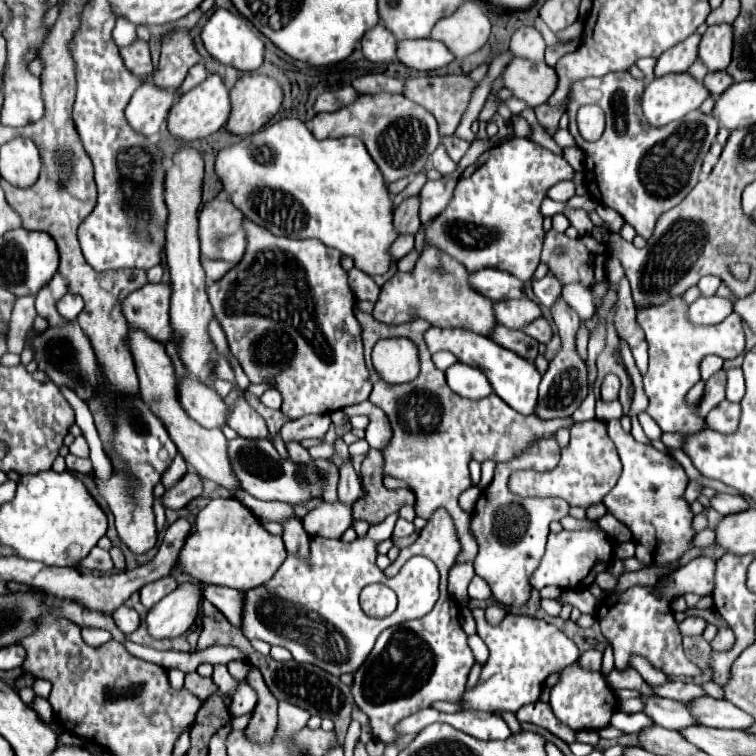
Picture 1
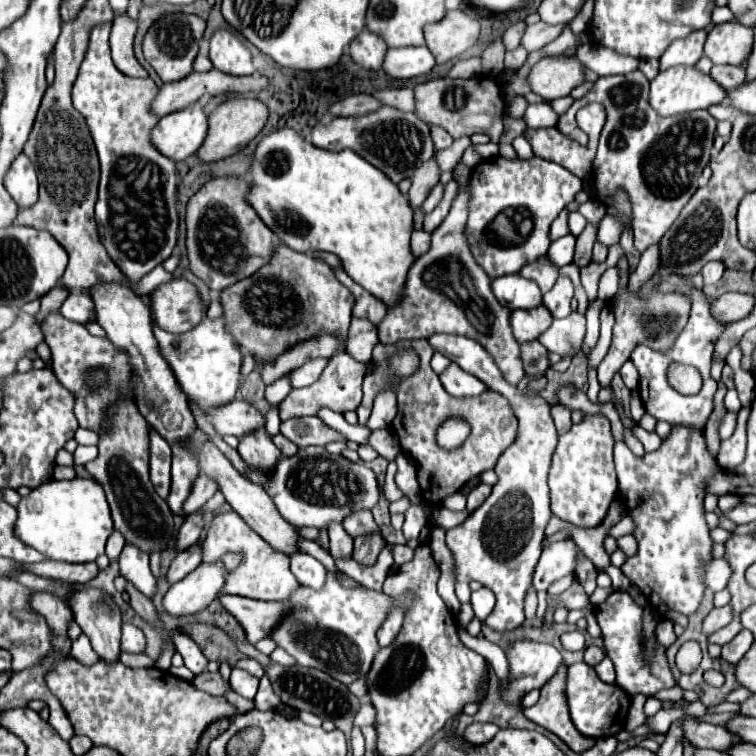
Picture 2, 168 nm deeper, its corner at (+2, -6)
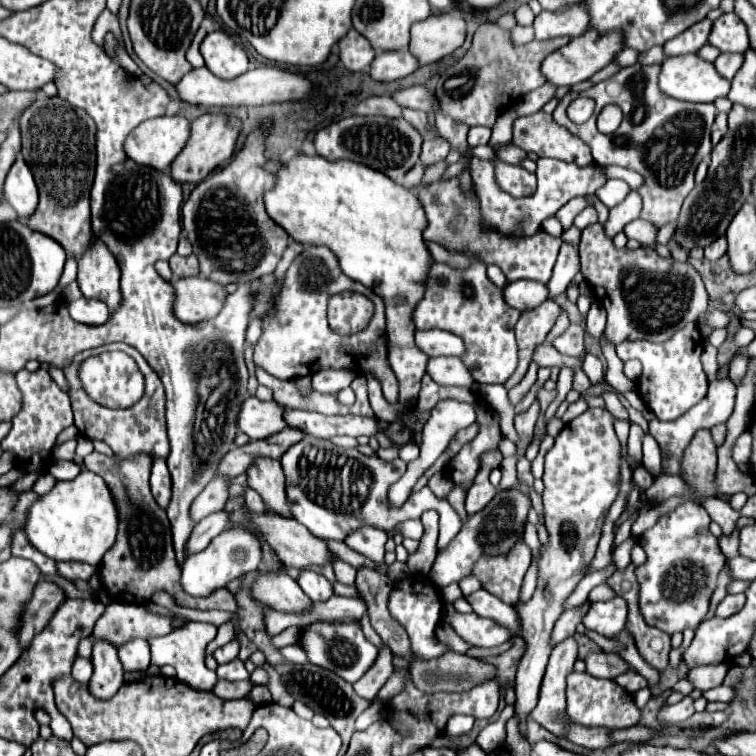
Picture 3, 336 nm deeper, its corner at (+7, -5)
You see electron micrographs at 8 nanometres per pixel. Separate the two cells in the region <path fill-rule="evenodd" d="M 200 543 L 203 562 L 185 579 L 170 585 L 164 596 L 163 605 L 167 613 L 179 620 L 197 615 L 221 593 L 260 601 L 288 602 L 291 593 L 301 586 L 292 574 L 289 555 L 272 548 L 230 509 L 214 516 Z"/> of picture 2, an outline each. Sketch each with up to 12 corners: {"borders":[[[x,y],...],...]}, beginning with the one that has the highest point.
{"borders":[[[232,510],[214,516],[203,561],[243,554],[223,593],[289,601],[290,557]],[[230,552],[173,583],[163,605],[172,617],[197,615],[223,593],[242,564]]]}

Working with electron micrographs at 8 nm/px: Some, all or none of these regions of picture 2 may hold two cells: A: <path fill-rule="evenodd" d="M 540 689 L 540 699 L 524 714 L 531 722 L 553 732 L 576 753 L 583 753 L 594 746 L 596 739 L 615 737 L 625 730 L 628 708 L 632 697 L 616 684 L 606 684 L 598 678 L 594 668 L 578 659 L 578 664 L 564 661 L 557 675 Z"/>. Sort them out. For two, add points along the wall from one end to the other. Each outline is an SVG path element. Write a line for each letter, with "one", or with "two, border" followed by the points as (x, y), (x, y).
A: two, border (568, 663), (566, 665), (564, 688), (570, 721), (584, 735), (595, 739)

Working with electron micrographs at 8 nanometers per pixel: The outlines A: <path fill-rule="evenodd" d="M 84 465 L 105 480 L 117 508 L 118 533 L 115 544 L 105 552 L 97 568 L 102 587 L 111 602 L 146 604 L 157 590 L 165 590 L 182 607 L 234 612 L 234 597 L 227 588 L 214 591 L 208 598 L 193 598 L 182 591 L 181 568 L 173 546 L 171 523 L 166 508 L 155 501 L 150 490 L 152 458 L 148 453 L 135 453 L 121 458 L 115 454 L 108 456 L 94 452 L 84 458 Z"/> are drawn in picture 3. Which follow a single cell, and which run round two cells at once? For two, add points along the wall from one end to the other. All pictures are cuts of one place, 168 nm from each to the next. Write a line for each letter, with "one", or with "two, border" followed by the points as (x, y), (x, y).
A: one

